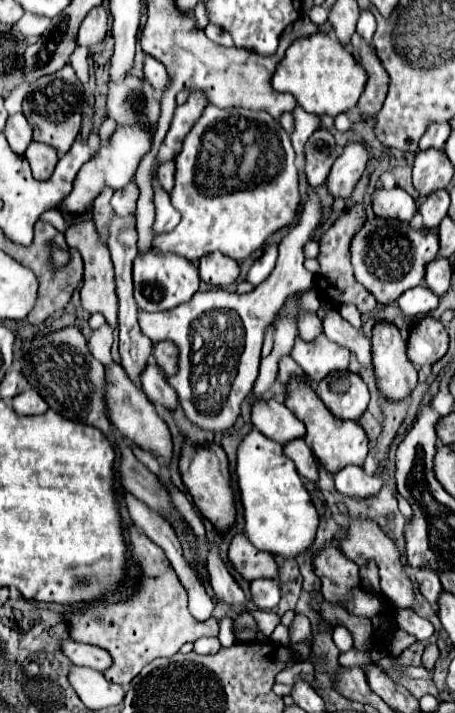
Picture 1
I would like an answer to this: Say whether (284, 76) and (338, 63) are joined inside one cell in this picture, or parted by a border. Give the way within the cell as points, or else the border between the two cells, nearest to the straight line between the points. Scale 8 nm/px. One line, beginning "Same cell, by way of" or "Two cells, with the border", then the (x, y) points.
Same cell, by way of (308, 81), (319, 68)

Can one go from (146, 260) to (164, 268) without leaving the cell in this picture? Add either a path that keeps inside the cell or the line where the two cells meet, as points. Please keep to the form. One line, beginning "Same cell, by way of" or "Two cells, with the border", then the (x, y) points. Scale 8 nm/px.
Same cell, by way of (155, 265)

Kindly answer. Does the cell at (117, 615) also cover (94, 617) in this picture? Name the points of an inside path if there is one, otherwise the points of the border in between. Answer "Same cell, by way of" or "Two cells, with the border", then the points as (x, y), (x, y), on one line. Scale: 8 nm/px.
Same cell, by way of (105, 613)

